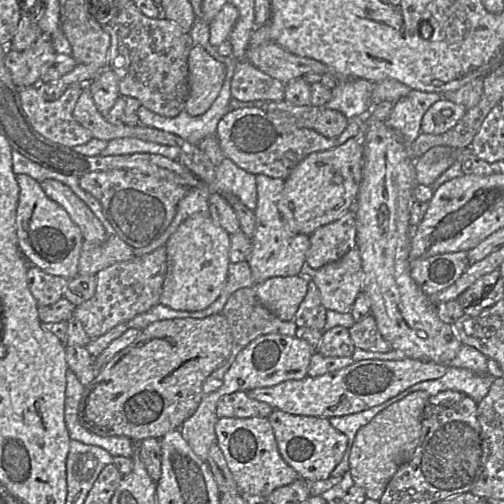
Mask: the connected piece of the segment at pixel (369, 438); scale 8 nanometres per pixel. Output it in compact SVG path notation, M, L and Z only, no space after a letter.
M415 391L377 414L355 436L349 453L349 472L354 485L364 489L366 497L380 500L400 468L412 456L421 437L421 420L430 398L426 391Z

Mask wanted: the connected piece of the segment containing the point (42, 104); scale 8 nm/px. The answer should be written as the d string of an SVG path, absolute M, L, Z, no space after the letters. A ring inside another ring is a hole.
M36 85L21 88L20 99L22 107L33 128L48 140L69 148L88 143L93 138L92 134L73 117L73 110L82 93L83 86L84 85L74 85L69 87L63 95L55 101L46 100L39 93Z

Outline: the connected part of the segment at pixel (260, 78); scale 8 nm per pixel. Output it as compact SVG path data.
M239 59L231 82L232 98L248 102L280 101L285 84L260 71L247 59Z

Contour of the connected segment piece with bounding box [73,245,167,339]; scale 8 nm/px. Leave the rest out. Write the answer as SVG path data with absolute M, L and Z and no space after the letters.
M165 245L149 254L115 263L96 273L97 285L94 296L76 306L73 315L81 322L91 339L98 338L118 324L129 321L160 304L166 273Z

